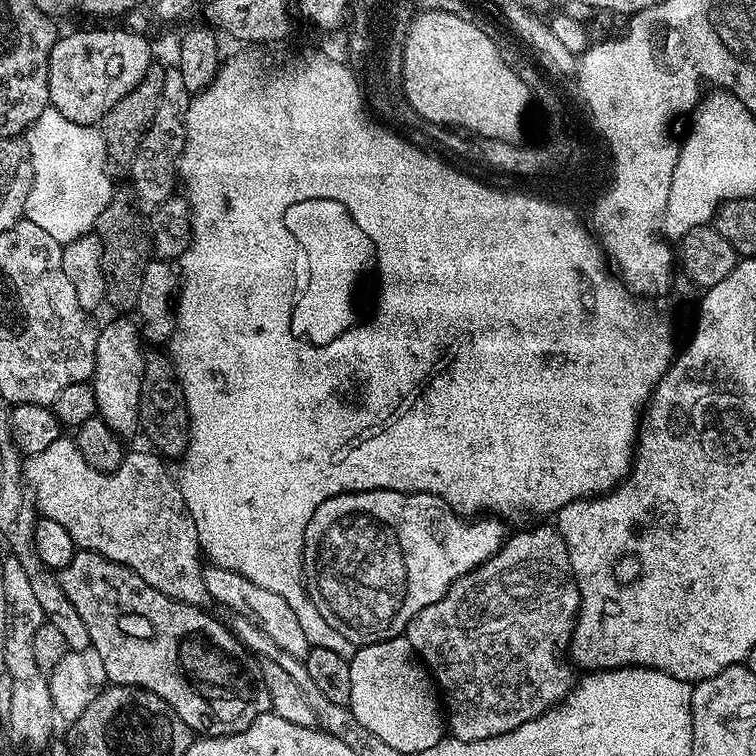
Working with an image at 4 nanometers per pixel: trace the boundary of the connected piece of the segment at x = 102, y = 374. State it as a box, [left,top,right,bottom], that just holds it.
[90,315,145,438]

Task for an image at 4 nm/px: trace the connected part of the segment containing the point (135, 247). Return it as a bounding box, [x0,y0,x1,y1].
[94,189,152,311]

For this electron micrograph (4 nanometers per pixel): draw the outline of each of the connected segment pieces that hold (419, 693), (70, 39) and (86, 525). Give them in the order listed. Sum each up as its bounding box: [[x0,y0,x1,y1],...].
[[348,636,446,754],[48,28,153,125],[23,438,210,606]]

